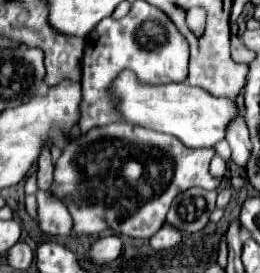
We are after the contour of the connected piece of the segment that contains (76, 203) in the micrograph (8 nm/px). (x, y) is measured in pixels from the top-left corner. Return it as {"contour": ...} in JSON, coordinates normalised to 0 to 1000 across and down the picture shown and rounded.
{"contour":[[[454,447],[408,469],[362,469],[338,491],[315,491],[300,513],[269,513],[246,535],[231,586],[208,608],[208,681],[200,703],[231,718],[285,799],[285,850],[292,857],[377,857],[400,835],[462,850],[508,872],[577,872],[592,864],[623,821],[638,813],[638,777],[669,733],[669,718],[723,689],[785,689],[831,696],[846,681],[846,652],[815,645],[800,601],[823,571],[823,549],[738,549],[692,527],[685,505],[554,476],[546,462]]]}

